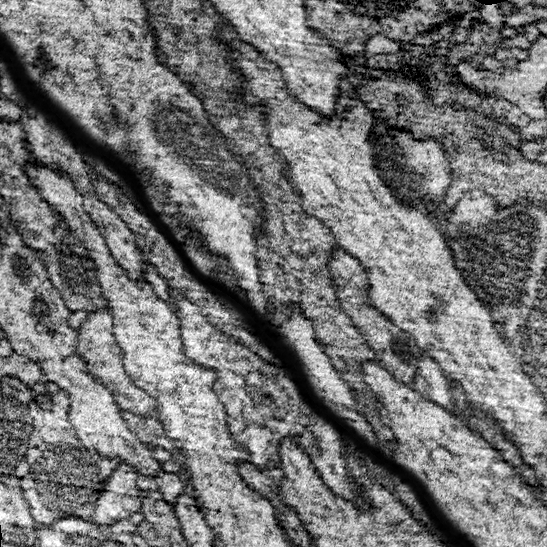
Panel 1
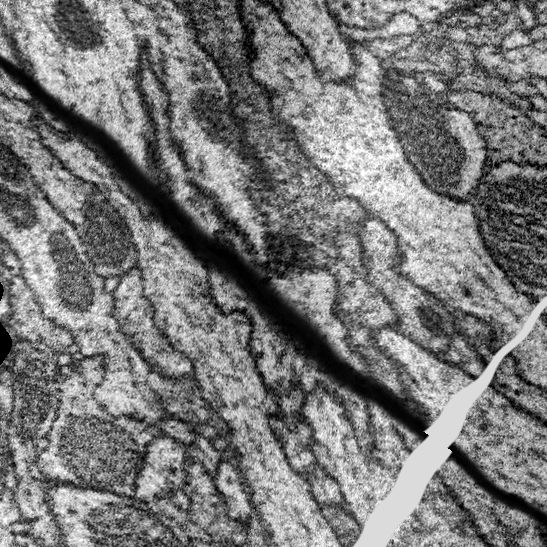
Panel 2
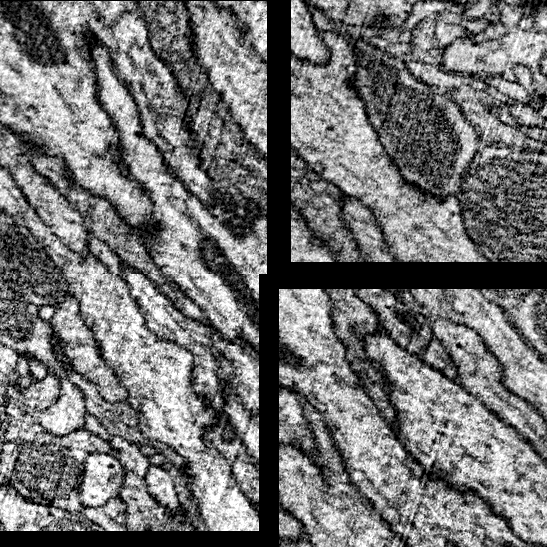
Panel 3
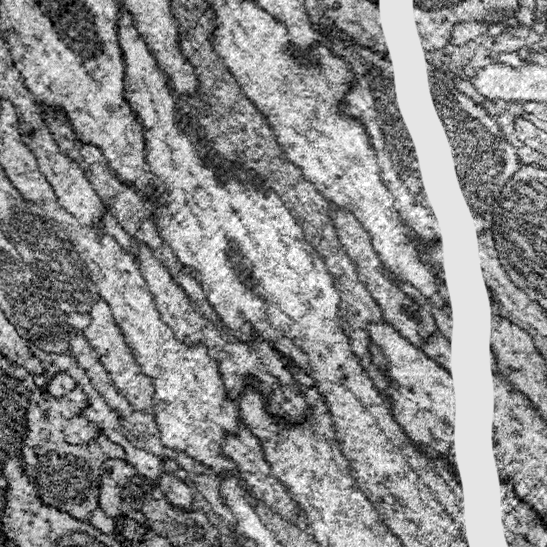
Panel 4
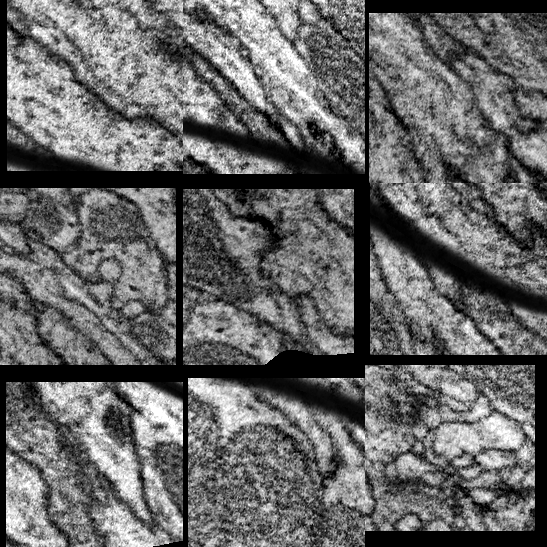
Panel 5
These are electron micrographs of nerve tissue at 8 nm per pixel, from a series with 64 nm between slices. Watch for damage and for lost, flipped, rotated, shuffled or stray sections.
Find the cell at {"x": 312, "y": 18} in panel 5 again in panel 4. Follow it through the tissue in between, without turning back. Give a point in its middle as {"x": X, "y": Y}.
{"x": 77, "y": 321}

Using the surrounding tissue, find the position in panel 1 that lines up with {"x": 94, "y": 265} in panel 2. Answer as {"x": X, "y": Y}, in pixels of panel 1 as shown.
{"x": 59, "y": 295}

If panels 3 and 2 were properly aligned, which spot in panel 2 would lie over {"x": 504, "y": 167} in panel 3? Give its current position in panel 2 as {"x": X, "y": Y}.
{"x": 520, "y": 178}

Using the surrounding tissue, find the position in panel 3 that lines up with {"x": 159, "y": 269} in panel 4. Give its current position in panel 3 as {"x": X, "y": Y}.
{"x": 135, "y": 271}

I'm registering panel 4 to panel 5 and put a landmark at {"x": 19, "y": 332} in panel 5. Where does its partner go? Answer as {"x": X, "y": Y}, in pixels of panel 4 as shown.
{"x": 174, "y": 381}

